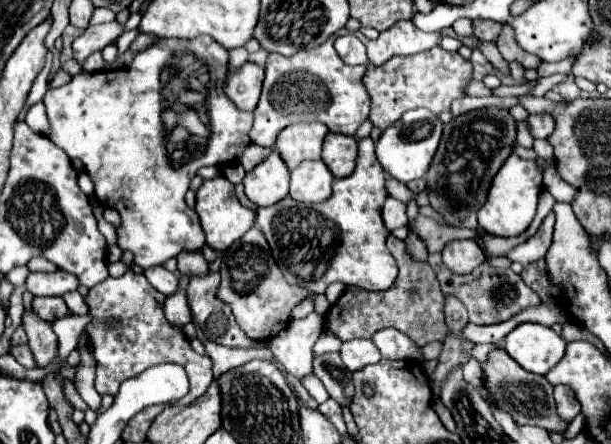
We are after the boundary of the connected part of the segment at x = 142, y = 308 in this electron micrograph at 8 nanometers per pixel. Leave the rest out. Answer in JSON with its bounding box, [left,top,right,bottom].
[84,269,214,405]

